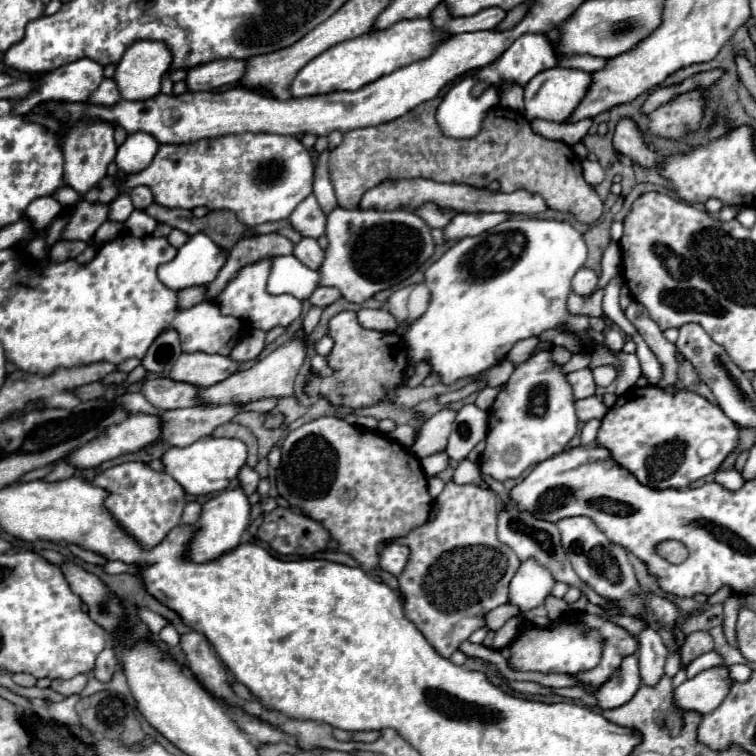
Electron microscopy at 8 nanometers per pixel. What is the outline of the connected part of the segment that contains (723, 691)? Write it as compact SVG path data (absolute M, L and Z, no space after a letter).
M726 665L712 667L698 673L694 679L686 679L680 687L676 687L674 699L680 709L712 713L728 695L732 683L734 679L730 677Z

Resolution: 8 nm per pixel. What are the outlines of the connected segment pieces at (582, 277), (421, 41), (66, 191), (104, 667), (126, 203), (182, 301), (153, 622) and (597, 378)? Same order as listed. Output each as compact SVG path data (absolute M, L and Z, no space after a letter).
M582 267L572 279L572 291L578 295L592 295L598 287L598 273Z
M430 17L424 19L406 19L398 21L392 29L384 33L372 33L362 35L350 41L342 41L318 57L314 57L310 63L306 63L298 75L294 77L290 85L290 93L294 97L306 97L306 95L320 95L320 93L332 93L336 89L360 89L404 65L410 65L414 61L430 57L436 47L446 41L450 35L438 31L432 25Z
M68 186L61 187L60 189L57 189L52 196L63 206L63 207L70 207L74 204L76 204L80 197L79 194L73 190L72 188Z
M108 645L108 647L98 655L96 665L94 665L94 669L92 669L92 675L94 675L96 679L100 679L100 681L108 681L108 677L112 677L112 673L116 671L116 665L118 665L118 661L116 661L116 655L114 655L114 647Z
M122 193L122 195L118 195L118 197L112 201L108 219L110 219L110 221L122 221L122 223L124 223L124 221L130 217L132 211L134 211L134 205L132 205L130 197L128 197L126 193Z
M196 285L196 287L182 289L178 293L178 307L180 309L188 309L188 307L204 301L204 293L206 293L206 287L204 285Z
M137 607L137 611L141 620L147 625L153 635L158 635L162 628L169 624L168 620L147 608Z
M611 365L598 366L592 370L595 384L599 387L610 385L617 376L616 369Z

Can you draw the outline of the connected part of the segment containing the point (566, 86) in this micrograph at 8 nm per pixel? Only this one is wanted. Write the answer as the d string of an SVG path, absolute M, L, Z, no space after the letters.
M552 67L542 71L540 75L532 77L524 85L524 117L534 121L534 119L546 119L546 121L566 121L572 115L572 109L580 103L580 97L584 97L588 85L592 83L590 73L578 71L578 69L562 69L562 67Z

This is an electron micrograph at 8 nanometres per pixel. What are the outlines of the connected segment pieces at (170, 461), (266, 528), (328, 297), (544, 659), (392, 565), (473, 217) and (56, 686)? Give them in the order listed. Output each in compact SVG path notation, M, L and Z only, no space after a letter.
M204 437L188 447L170 447L160 461L164 465L164 473L174 477L188 495L210 495L224 491L238 477L238 471L246 463L246 445L238 439Z
M276 507L264 515L264 521L258 529L258 539L268 543L270 549L280 555L310 557L326 549L330 533L310 517Z
M316 287L308 301L310 301L312 305L316 305L316 307L324 309L324 307L328 307L328 305L336 303L340 297L342 297L342 295L340 295L340 291L338 291L336 287Z
M576 621L558 623L552 627L522 625L518 635L508 645L510 659L508 667L514 671L540 671L540 673L562 673L574 675L590 671L600 663L604 639L596 629L582 629Z
M388 543L386 549L380 553L380 567L382 567L382 571L388 571L394 577L398 577L402 573L404 565L408 563L408 557L410 557L410 549L406 545Z
M456 213L452 221L442 229L446 241L458 241L464 237L476 237L500 221L506 221L510 215L506 213Z
M86 673L76 675L76 677L68 679L68 681L54 679L54 681L52 681L52 689L54 689L54 691L58 691L58 693L62 693L64 697L68 697L68 695L76 695L76 693L82 693L82 689L86 687L88 679L90 679L90 677L88 677Z

